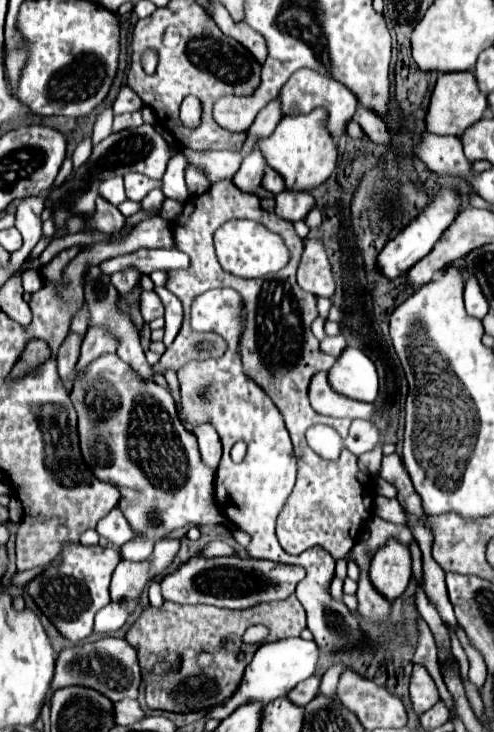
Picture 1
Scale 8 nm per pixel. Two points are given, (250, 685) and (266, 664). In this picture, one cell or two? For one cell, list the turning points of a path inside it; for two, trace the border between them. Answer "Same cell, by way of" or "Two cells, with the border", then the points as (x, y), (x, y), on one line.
Same cell, by way of (262, 677)

